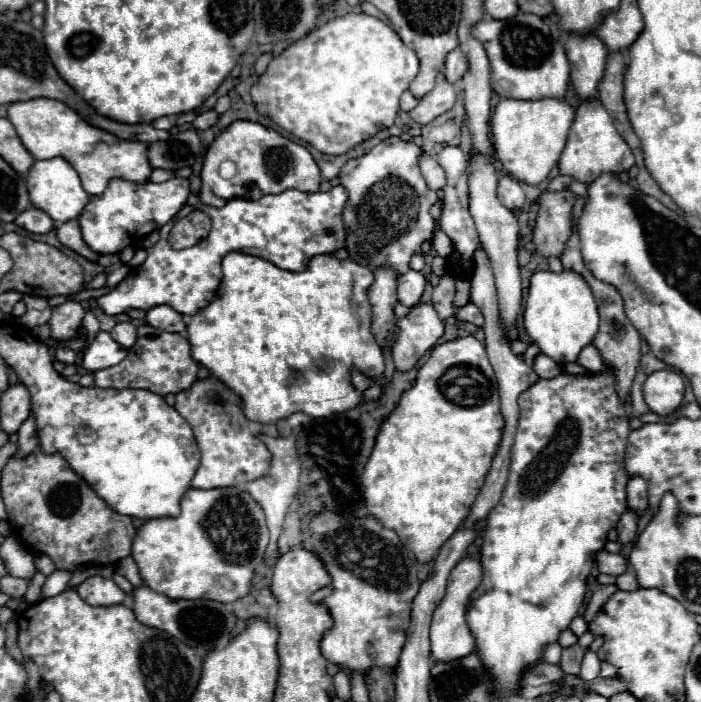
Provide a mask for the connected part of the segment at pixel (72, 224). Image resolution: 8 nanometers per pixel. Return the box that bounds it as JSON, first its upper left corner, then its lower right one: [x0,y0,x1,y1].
[56,219,96,261]

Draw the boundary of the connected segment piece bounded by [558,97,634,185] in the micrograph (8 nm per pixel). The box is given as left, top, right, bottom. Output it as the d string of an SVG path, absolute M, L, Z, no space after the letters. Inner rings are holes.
M598 97L584 99L576 111L576 121L572 123L572 129L568 133L568 141L564 147L564 153L560 155L558 167L562 175L570 175L580 183L592 183L602 173L620 173L634 165L634 155L626 141L618 135L612 117L604 109L602 101Z

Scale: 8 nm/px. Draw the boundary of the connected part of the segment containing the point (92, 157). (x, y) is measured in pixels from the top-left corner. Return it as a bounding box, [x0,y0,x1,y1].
[8,97,152,195]

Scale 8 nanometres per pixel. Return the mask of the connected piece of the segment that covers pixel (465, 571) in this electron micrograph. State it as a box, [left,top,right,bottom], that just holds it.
[430,557,482,661]

